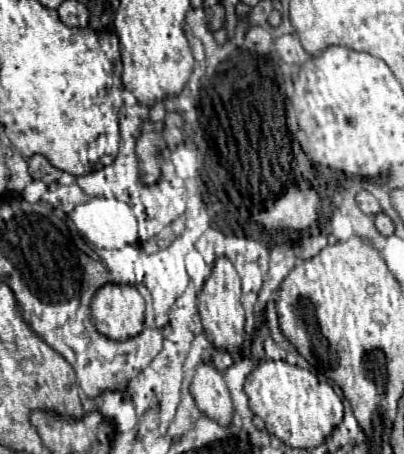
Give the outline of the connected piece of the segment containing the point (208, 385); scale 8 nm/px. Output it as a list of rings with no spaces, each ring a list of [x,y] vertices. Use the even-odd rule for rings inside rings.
[[[212,363],[198,365],[192,385],[190,385],[190,395],[194,397],[198,409],[204,415],[218,421],[220,425],[230,423],[230,419],[234,415],[232,399],[230,399],[224,377]]]

